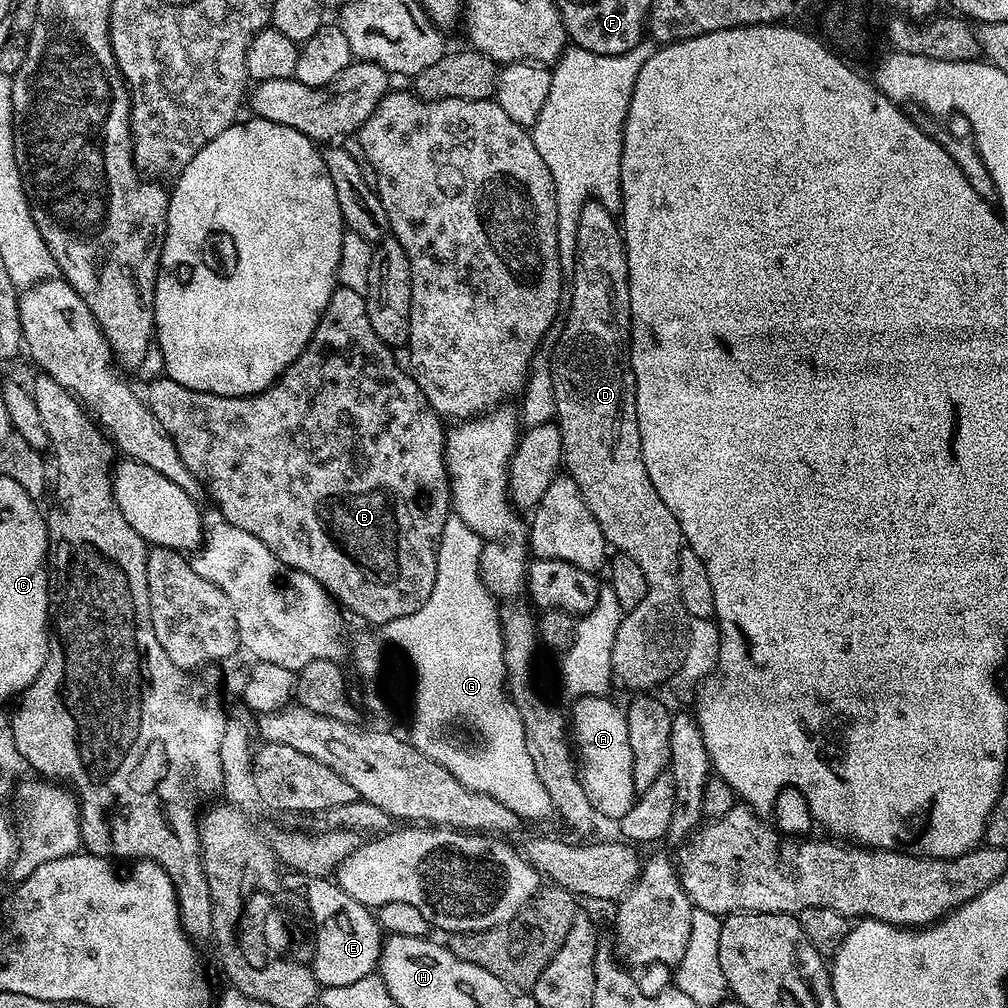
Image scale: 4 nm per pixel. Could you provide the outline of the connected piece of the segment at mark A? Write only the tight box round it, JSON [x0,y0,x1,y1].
[568,695,636,820]

